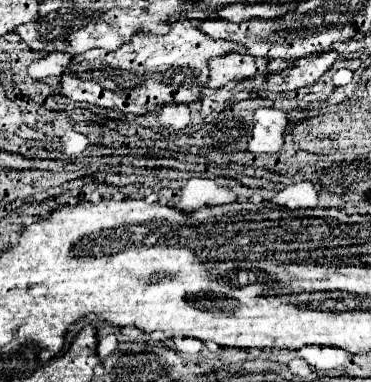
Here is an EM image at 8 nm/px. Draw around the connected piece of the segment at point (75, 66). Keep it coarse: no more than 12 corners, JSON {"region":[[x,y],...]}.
{"region":[[190,19],[72,57],[60,93],[144,115],[192,103],[242,45]]}

